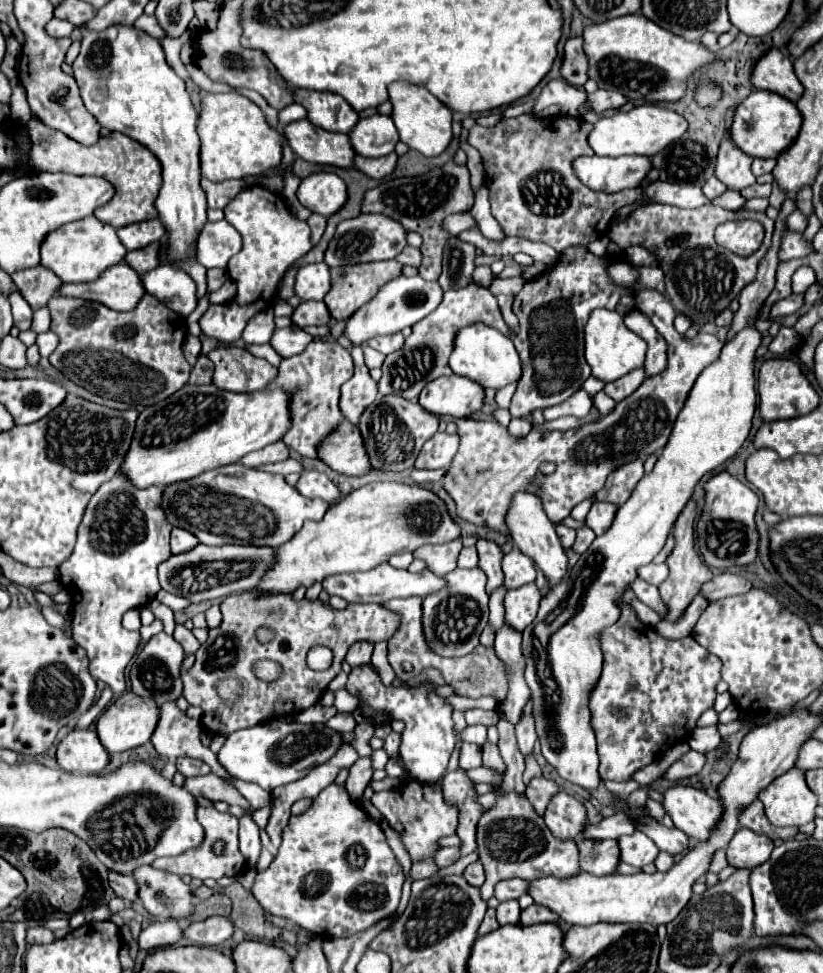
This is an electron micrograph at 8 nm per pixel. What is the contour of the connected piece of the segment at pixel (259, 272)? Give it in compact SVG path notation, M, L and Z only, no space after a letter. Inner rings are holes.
M255 185L243 189L229 205L225 205L223 211L225 221L243 237L243 249L237 253L237 257L231 257L227 265L231 279L237 283L237 305L211 305L199 319L199 327L207 337L221 343L235 343L241 339L247 321L271 303L277 281L283 277L287 267L307 255L313 249L313 243L307 221L297 219L287 209L285 201L265 187Z

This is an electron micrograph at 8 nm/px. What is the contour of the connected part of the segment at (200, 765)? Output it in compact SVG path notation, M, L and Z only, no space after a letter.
M179 757L175 763L177 763L177 769L185 777L199 777L199 775L207 775L211 771L207 763L199 761L199 759L191 759L191 757Z

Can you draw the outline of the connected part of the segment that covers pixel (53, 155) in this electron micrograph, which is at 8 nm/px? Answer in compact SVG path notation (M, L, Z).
M37 117L29 121L29 135L33 141L33 149L29 153L29 165L33 165L35 171L64 172L79 176L95 175L107 179L115 187L115 197L109 203L95 209L93 213L99 221L119 229L131 223L157 217L153 201L161 187L161 165L153 157L153 153L149 153L149 149L137 145L137 141L133 141L131 137L125 137L121 133L111 133L107 137L101 137L95 145L81 145L77 141L71 141L63 133L49 129Z

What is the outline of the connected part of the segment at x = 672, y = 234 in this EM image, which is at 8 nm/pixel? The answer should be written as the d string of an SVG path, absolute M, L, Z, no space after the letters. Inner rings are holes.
M651 203L635 209L625 221L613 223L609 227L609 237L613 243L619 245L621 251L625 251L631 245L643 245L657 255L659 267L665 273L667 297L671 299L675 309L691 317L693 323L697 321L711 323L715 315L725 307L729 307L729 301L737 297L739 291L755 279L757 265L769 249L771 235L773 235L773 221L765 213L749 209L729 211L711 203L697 209L681 209L673 205ZM747 217L761 221L765 227L765 239L761 247L747 257L737 257L731 251L721 251L721 247L713 239L715 227L729 219L747 219Z

